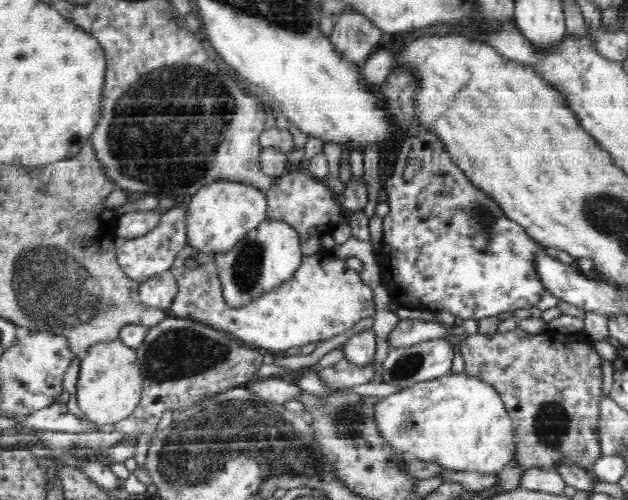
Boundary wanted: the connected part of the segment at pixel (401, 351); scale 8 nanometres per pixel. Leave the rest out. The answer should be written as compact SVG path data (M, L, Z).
M449 338L389 349L382 363L382 381L409 387L421 380L438 378L451 371L455 353Z

